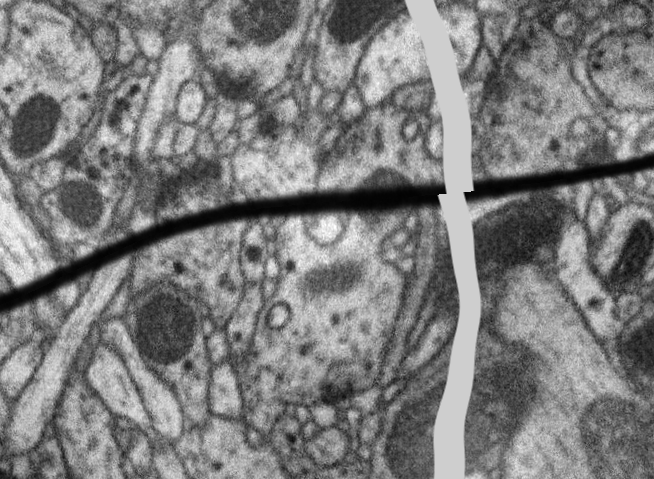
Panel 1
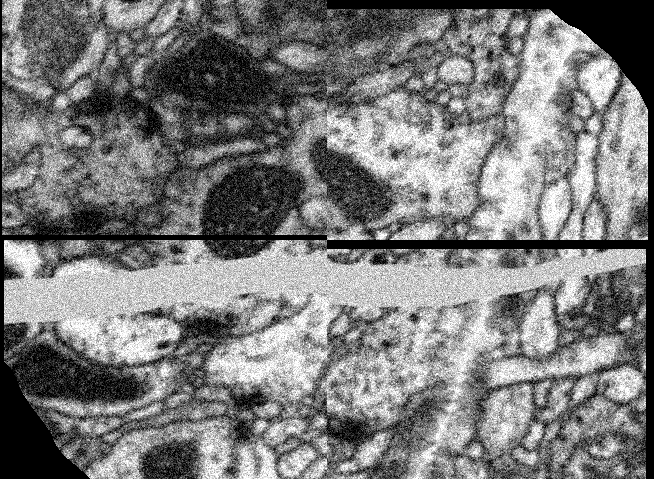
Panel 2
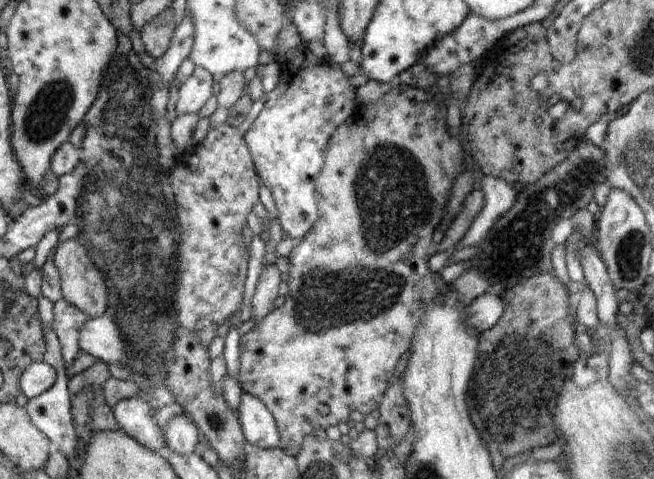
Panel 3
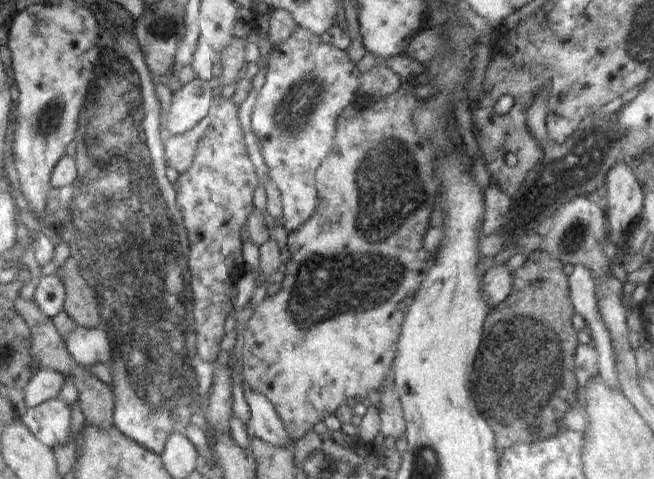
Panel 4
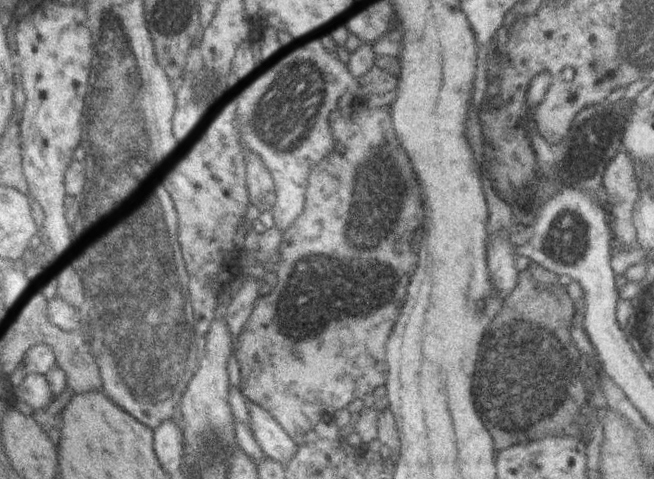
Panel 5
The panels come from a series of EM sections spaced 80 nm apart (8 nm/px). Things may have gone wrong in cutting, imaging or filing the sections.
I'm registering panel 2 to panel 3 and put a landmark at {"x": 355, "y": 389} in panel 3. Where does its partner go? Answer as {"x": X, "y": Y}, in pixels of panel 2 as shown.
{"x": 410, "y": 115}

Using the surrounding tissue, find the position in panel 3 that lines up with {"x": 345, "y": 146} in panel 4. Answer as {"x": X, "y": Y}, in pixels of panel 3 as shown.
{"x": 346, "y": 158}

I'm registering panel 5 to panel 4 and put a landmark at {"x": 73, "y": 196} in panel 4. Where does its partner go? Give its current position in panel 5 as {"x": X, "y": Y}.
{"x": 87, "y": 202}

